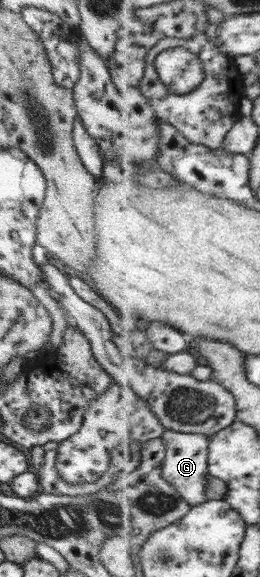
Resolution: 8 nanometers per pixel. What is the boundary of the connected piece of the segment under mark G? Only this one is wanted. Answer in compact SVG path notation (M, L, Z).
M166 430L162 436L167 449L163 467L164 478L185 498L192 506L201 505L208 500L208 474L210 436L196 433L179 433Z

